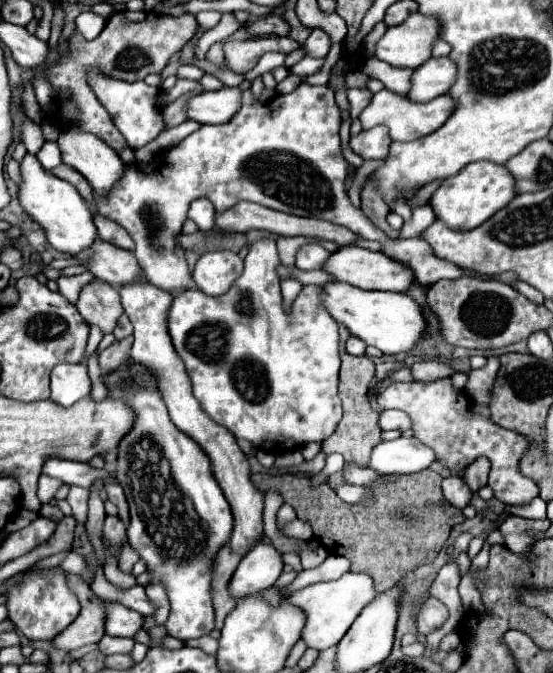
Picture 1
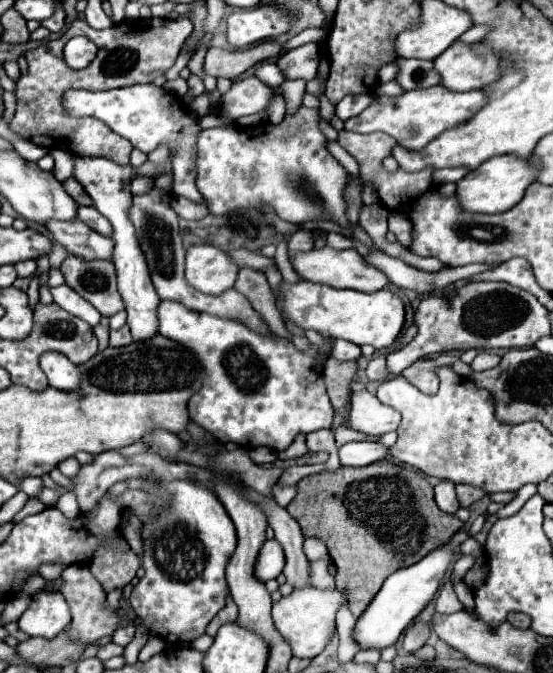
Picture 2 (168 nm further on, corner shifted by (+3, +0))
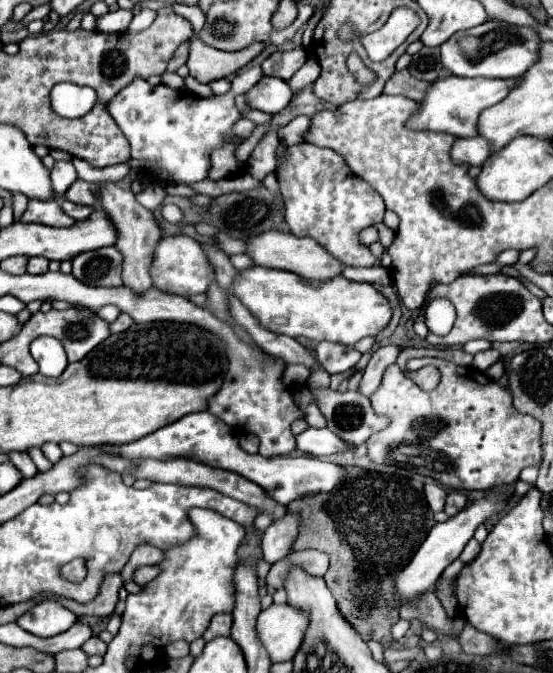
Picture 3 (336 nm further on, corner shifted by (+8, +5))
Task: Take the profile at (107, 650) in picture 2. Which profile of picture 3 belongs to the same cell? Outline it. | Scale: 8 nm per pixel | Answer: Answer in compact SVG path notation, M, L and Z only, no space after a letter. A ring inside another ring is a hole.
M92 636L88 642L82 644L82 650L92 656L92 654L98 654L98 656L104 656L106 654L106 644L98 638L98 636Z

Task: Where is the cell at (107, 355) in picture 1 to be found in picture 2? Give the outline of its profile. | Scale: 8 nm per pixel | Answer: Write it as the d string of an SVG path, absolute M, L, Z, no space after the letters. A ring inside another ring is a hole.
M123 325L123 329L119 329L119 331L111 331L109 335L111 335L109 347L125 347L131 343L131 333L129 333L127 325Z

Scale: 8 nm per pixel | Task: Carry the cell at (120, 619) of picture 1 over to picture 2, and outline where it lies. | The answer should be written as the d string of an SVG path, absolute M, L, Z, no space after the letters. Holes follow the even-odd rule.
M69 565L61 577L63 577L61 593L63 593L65 601L69 603L71 615L73 615L73 623L69 625L71 639L75 639L75 641L79 639L79 641L91 645L101 637L111 637L117 631L121 619L119 619L117 611L113 611L105 605L107 593L101 587L101 583L95 579L95 575L89 571L89 567L87 565Z

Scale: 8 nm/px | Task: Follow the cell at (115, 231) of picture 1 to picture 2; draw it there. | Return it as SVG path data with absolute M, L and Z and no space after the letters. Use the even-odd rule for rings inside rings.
M79 207L77 211L77 217L89 225L93 231L105 235L105 237L111 237L113 235L113 229L111 229L111 223L95 209L95 207Z

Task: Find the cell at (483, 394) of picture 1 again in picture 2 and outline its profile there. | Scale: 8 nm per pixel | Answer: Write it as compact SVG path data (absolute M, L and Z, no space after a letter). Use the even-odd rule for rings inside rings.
M479 353L479 355L473 359L471 369L473 369L473 371L485 371L485 369L495 367L499 361L501 361L501 357L499 357L499 355L491 355L491 353Z

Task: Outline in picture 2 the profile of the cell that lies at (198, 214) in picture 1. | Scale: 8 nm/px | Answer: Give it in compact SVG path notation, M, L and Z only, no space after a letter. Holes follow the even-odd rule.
M141 83L141 85L97 92L70 89L65 92L65 109L71 115L91 115L101 119L107 127L111 127L115 133L131 141L131 145L143 153L151 153L159 143L167 143L169 149L175 153L173 193L193 203L203 201L193 181L195 179L195 141L201 129L197 121L189 117L187 107L169 91L163 91L153 83Z

